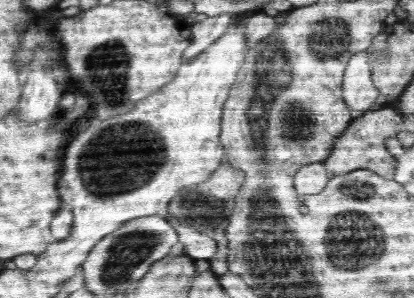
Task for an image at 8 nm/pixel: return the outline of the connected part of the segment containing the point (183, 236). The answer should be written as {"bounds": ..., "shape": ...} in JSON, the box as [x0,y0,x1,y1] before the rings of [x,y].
{"bounds":[161,211,217,259],"shape":[[[165,211],[161,215],[173,225],[173,229],[177,229],[179,243],[183,243],[187,256],[193,257],[193,259],[211,259],[215,255],[217,245],[215,245],[213,239],[203,237],[199,231],[195,231],[189,226],[183,227],[183,225],[179,224],[179,220],[173,219],[173,215],[167,215]]]}

